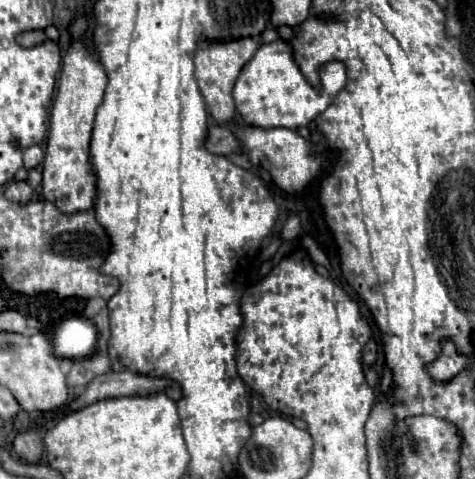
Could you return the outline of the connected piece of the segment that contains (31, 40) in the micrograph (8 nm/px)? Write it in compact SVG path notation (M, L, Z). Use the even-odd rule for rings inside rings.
M28 31L28 33L20 33L16 41L22 47L36 47L46 41L46 35L44 35L44 31Z

